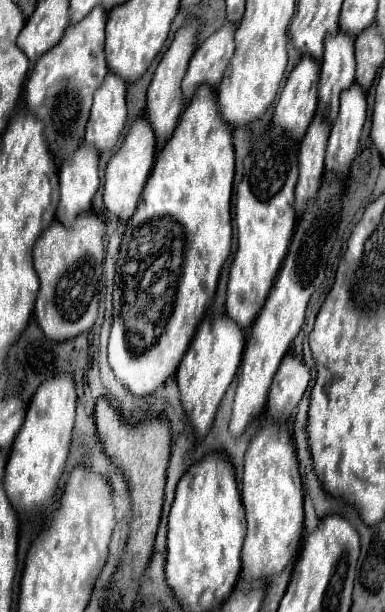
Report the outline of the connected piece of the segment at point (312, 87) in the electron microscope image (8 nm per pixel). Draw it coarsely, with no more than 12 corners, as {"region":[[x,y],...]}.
{"region":[[320,64],[290,72],[274,124],[302,140],[318,102]]}

